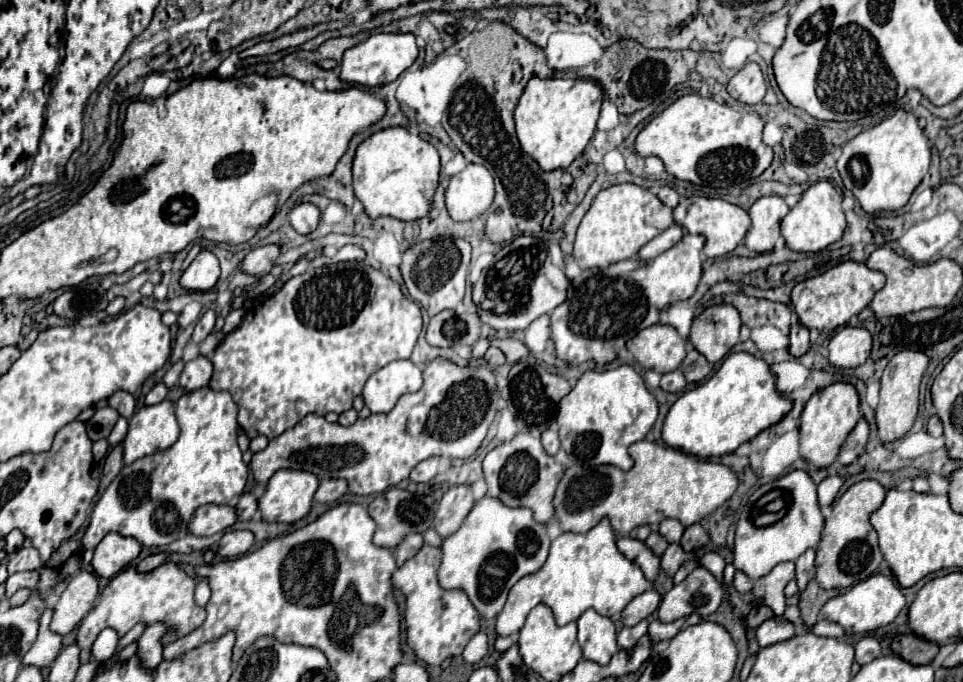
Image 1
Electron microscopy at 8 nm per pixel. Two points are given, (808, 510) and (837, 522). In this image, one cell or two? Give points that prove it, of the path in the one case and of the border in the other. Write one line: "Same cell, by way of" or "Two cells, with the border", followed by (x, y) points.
Two cells, with the border (816, 549), (816, 547), (819, 545), (821, 534), (824, 528), (824, 519)

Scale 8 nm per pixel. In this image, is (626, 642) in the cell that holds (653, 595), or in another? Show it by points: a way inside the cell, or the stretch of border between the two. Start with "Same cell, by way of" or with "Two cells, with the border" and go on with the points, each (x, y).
Two cells, with the border (621, 626), (636, 626), (637, 624), (639, 624), (639, 622), (642, 622), (643, 620), (649, 620)

